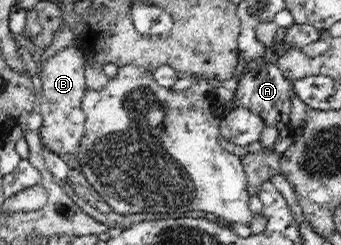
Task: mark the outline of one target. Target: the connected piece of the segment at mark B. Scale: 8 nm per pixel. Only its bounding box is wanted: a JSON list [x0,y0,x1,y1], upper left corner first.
[37,44,89,160]

